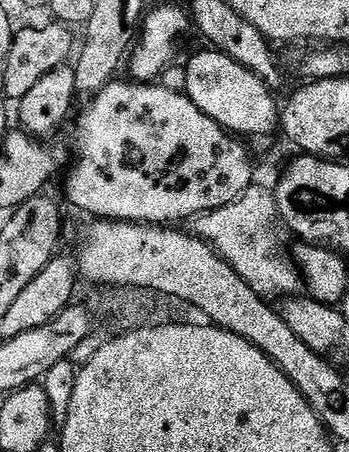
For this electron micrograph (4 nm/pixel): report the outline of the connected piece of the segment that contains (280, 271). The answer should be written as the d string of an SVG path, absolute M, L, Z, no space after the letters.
M260 185L246 189L231 205L210 211L196 220L196 234L204 239L222 259L233 266L235 273L243 277L262 297L277 295L288 297L302 290L301 272L294 260L285 256L285 251L277 247L277 197Z

